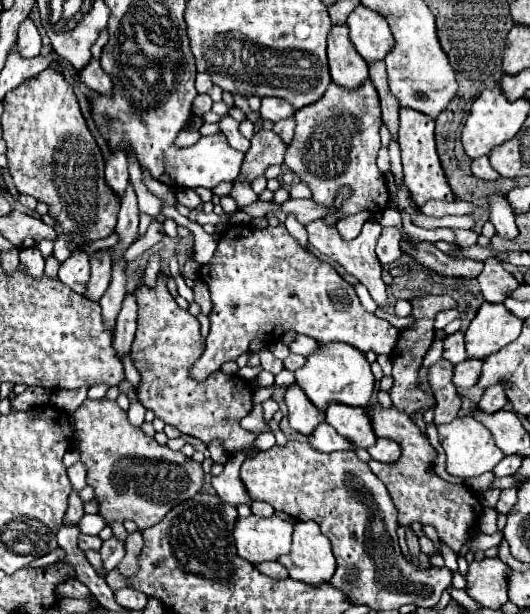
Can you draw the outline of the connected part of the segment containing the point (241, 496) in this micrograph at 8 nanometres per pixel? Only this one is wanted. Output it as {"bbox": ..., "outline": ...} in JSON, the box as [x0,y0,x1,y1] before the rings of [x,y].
{"bbox":[213,450,253,506],"outline":[[[245,450],[237,452],[235,456],[231,456],[227,460],[223,474],[213,478],[213,488],[217,490],[217,496],[223,502],[233,504],[233,506],[239,506],[239,504],[251,506],[253,504],[253,498],[249,498],[249,492],[245,490],[245,484],[239,478],[239,468],[245,462],[245,458],[247,458]]]}

